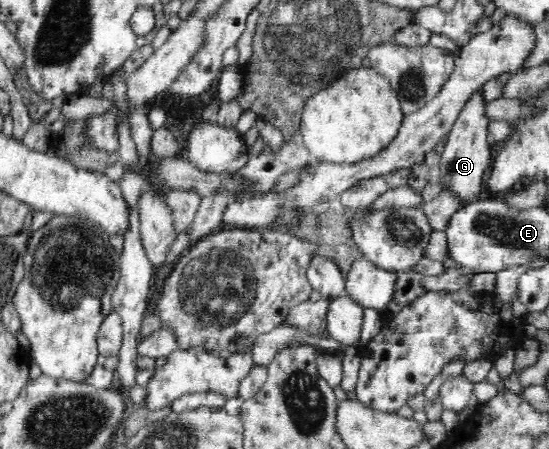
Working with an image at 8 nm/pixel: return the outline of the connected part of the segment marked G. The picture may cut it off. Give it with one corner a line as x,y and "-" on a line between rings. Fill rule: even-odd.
480,91
473,96
471,101
467,102
462,114
451,127
444,151
440,155
441,178
439,178
439,182
441,182
441,188
448,190
452,196
458,198
459,209
463,208
465,204
477,201
479,194
483,192
485,174
489,168
492,168
494,144
487,136
489,121

